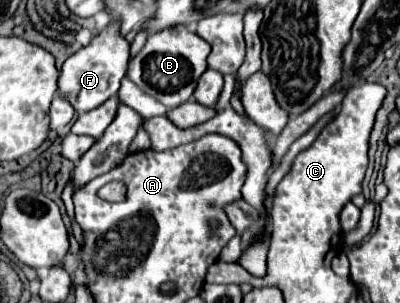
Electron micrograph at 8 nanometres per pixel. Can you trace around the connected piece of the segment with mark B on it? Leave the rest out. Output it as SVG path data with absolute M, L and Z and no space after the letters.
M185 25L169 27L149 35L141 53L129 63L127 77L133 83L137 83L137 87L141 87L147 95L153 95L153 99L163 103L167 111L171 111L191 99L199 77L207 69L209 51L209 43L201 39L197 33L189 33Z

